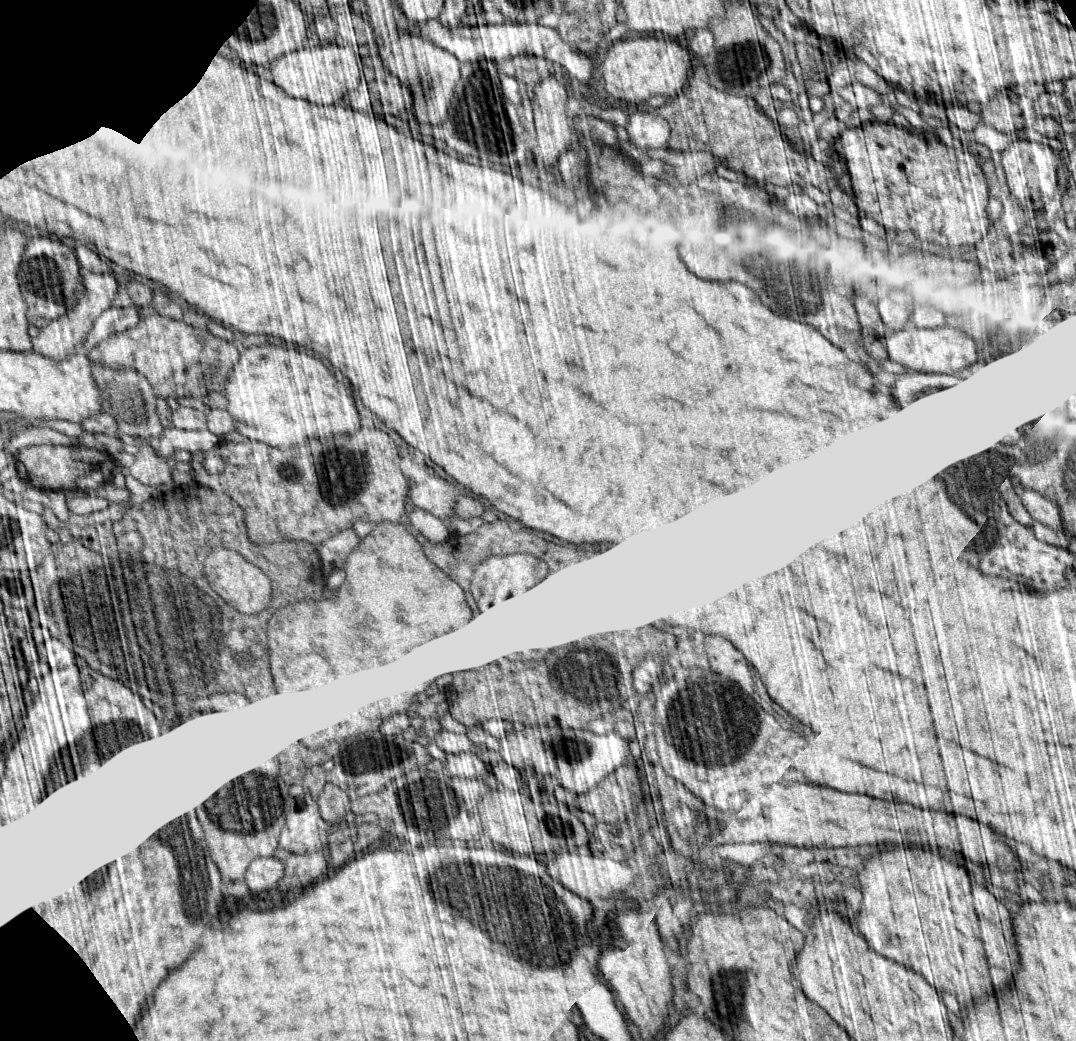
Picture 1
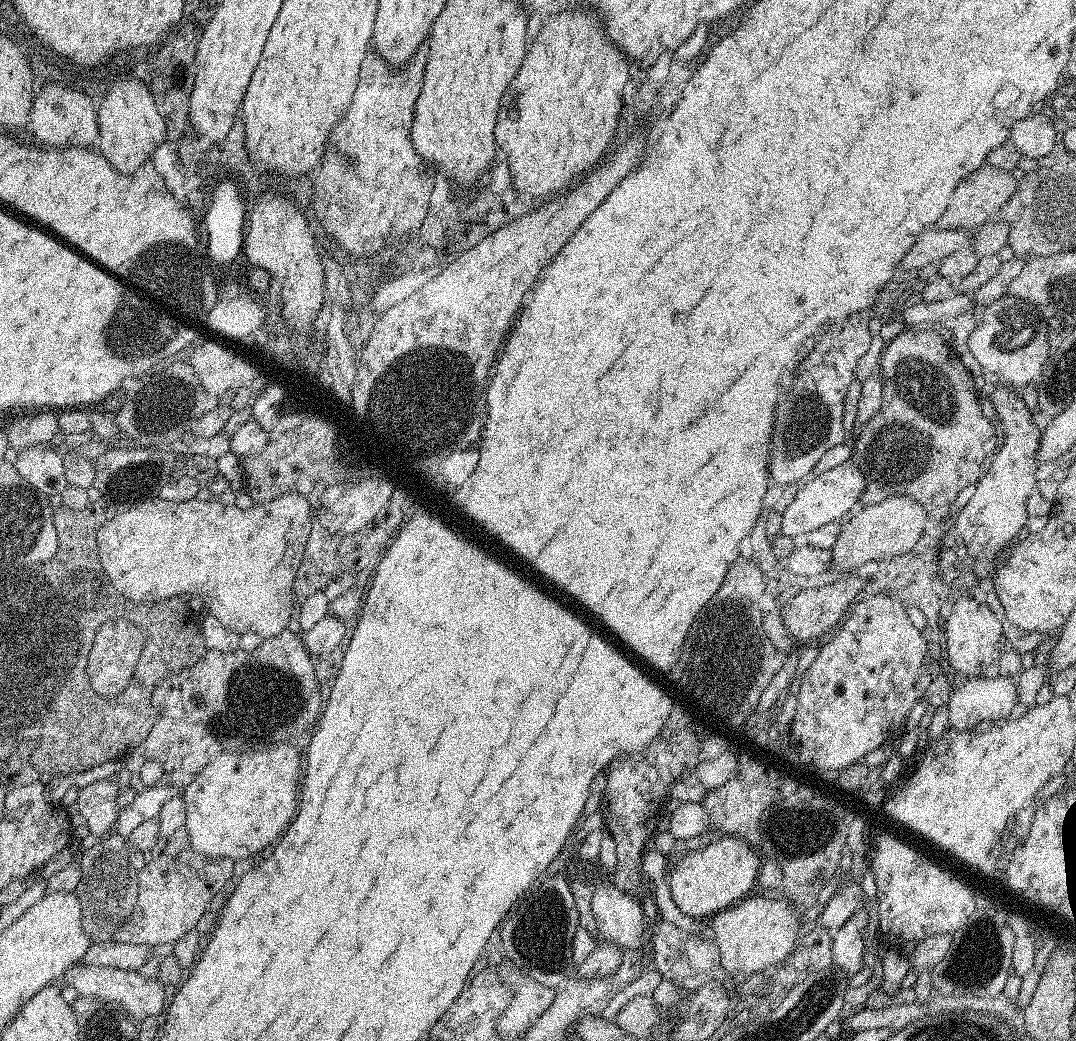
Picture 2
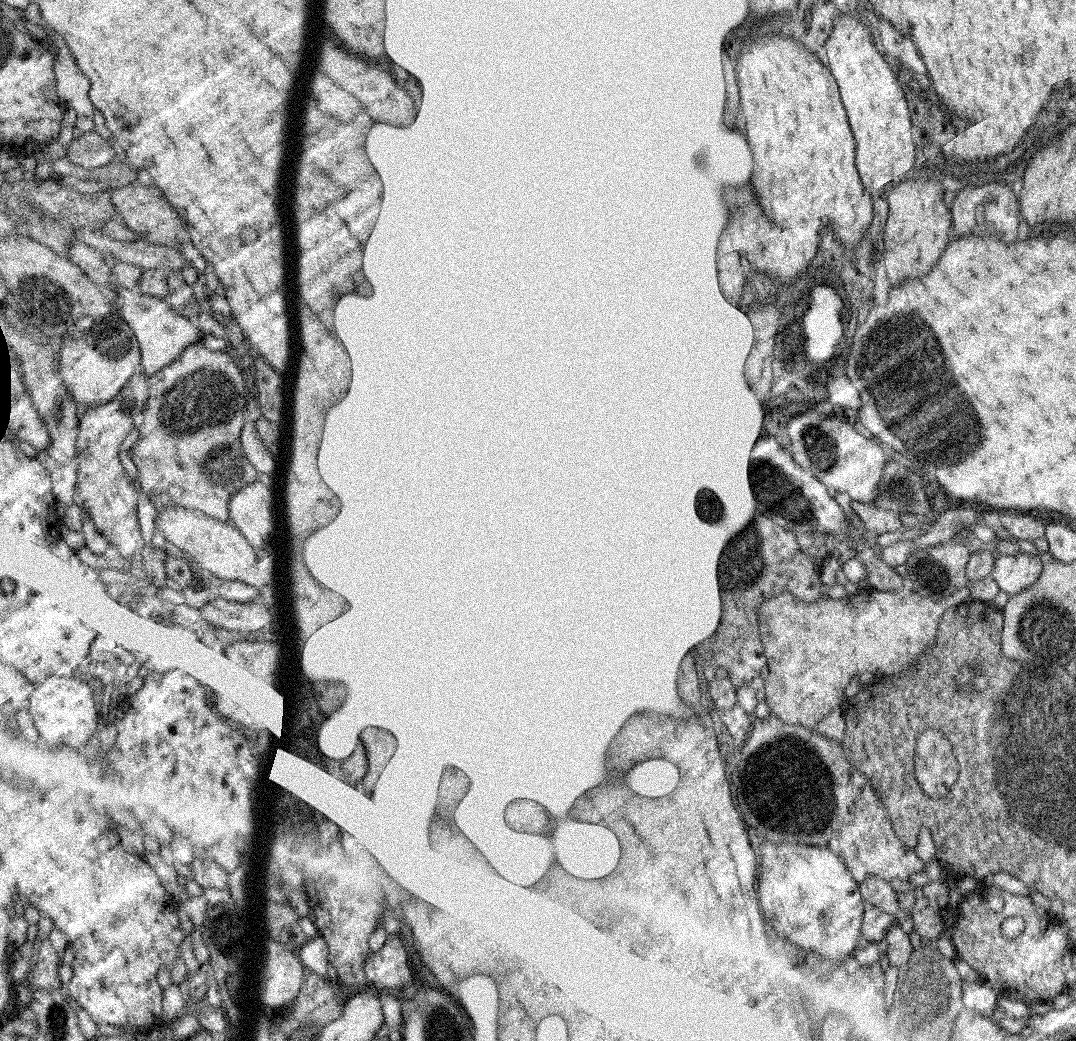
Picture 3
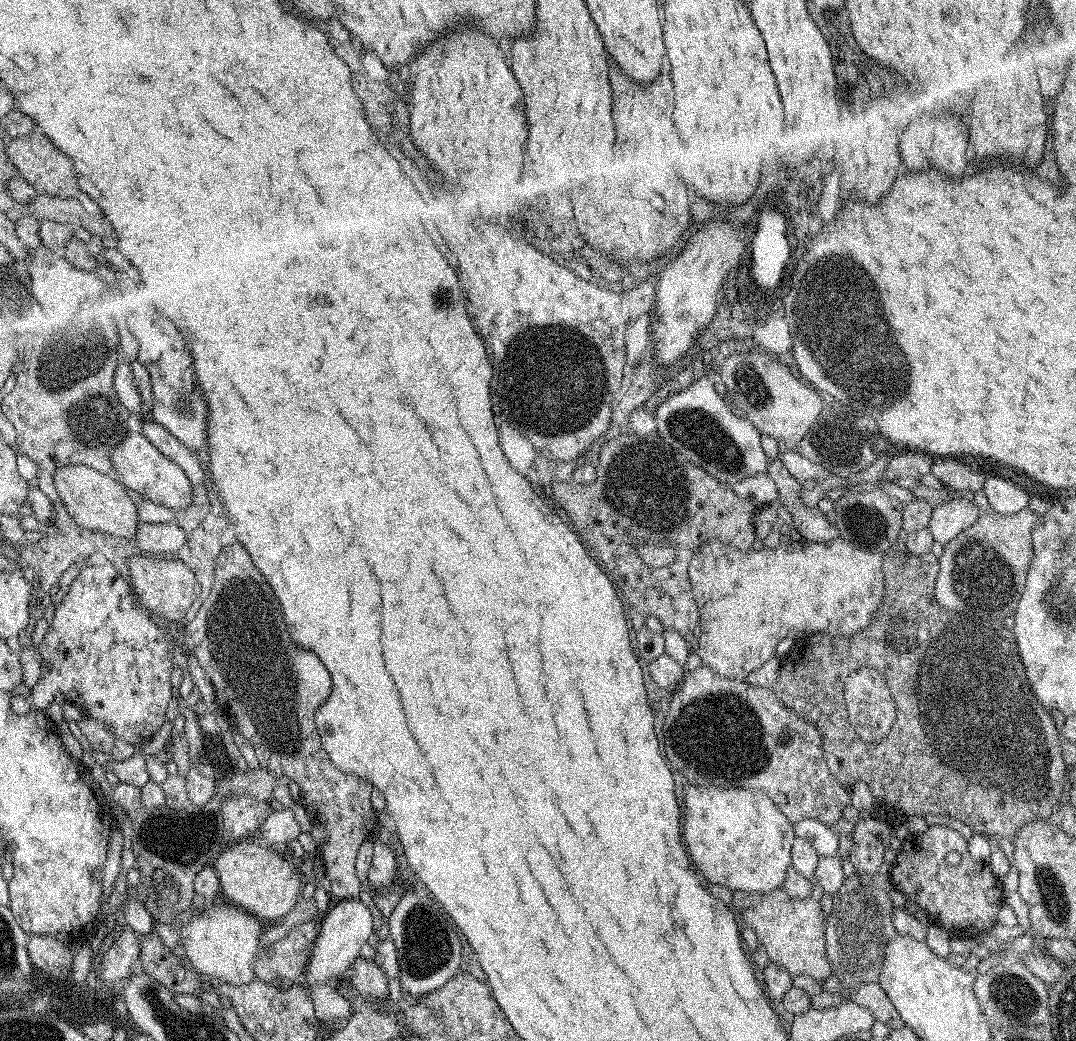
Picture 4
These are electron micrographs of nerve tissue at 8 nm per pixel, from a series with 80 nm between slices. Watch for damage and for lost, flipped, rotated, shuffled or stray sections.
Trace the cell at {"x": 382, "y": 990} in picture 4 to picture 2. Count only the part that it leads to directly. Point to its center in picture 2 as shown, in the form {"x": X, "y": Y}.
{"x": 606, "y": 960}

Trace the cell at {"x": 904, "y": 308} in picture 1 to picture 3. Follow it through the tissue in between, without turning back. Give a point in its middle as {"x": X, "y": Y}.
{"x": 233, "y": 617}

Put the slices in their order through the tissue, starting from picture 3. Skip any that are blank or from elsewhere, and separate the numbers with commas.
3, 4, 2, 1

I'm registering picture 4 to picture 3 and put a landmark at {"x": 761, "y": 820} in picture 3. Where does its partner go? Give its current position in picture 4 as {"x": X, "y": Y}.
{"x": 689, "y": 772}

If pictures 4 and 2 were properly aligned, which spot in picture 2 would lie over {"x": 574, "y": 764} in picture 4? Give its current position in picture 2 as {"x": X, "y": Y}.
{"x": 407, "y": 743}

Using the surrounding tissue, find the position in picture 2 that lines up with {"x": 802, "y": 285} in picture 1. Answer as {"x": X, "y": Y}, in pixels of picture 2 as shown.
{"x": 728, "y": 627}

